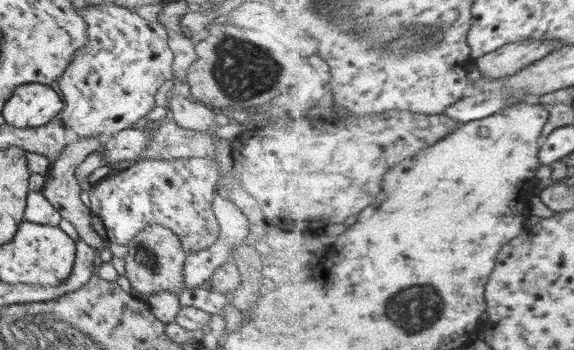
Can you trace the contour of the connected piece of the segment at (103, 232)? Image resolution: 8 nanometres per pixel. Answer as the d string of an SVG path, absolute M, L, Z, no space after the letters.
M182 157L179 159L135 159L134 164L125 169L116 170L111 169L104 177L92 183L90 188L86 191L89 196L88 210L89 210L89 223L91 230L96 233L102 240L109 242L114 242L114 244L124 245L130 239L133 239L142 229L143 226L147 224L159 224L164 228L169 228L179 240L180 246L185 254L192 254L193 252L198 252L199 250L204 250L207 246L210 246L215 242L217 234L219 233L219 226L217 225L216 219L214 218L213 212L211 211L211 202L217 195L217 189L221 182L219 166L216 164L215 160L208 157L197 158L197 157Z

